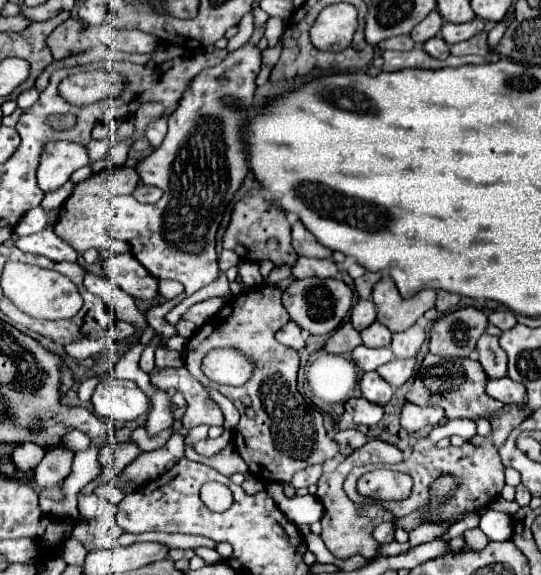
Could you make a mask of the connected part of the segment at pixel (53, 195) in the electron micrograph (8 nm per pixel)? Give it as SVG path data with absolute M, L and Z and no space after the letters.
M70 181L70 183L62 185L62 189L46 193L46 197L44 197L44 201L42 201L42 207L46 207L46 209L54 209L54 207L62 205L62 203L68 199L68 195L72 193L72 189L74 189L74 183Z

